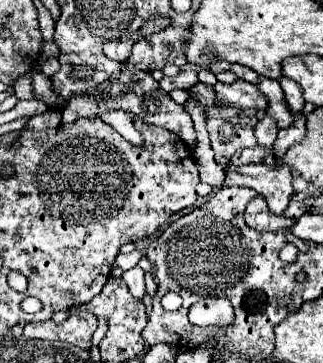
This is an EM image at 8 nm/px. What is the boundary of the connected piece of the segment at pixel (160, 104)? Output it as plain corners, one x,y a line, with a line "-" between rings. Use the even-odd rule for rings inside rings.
127,64
127,68
121,68
121,70
113,72
99,88
95,88
91,92
91,96
75,96
75,98
71,98
69,104
63,108
61,124
75,122
81,116
97,116
97,114
103,114
103,112
109,112
109,110
131,112
133,116
143,118
149,124
161,126
161,128
177,134
185,144
197,146
197,136
195,136
197,132
195,132
195,126
193,126
193,120
191,120
189,112
183,106
175,104
169,98
169,94
165,90
161,90
159,82
149,72
139,70
139,68
131,66
131,64

